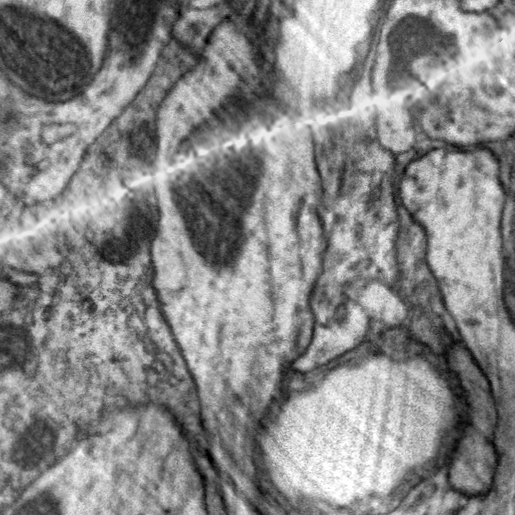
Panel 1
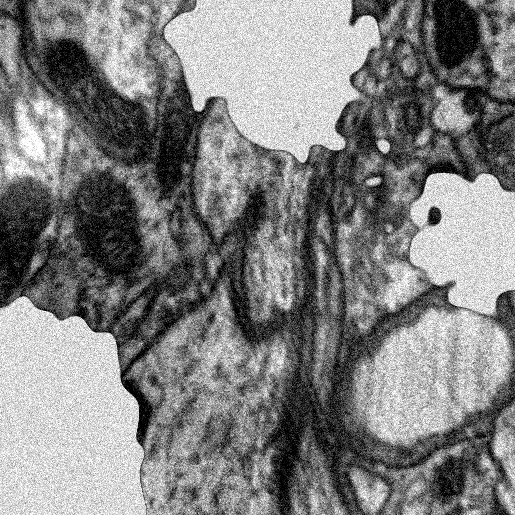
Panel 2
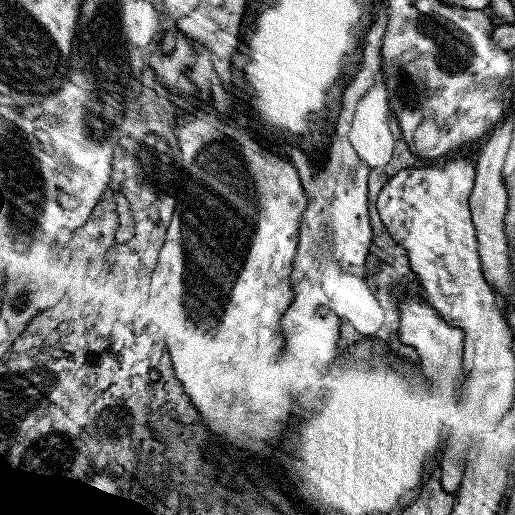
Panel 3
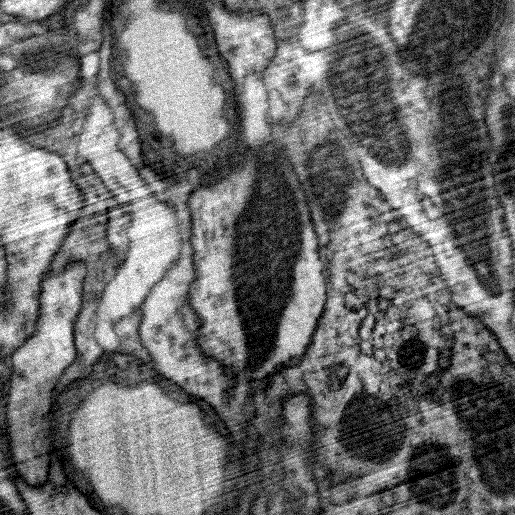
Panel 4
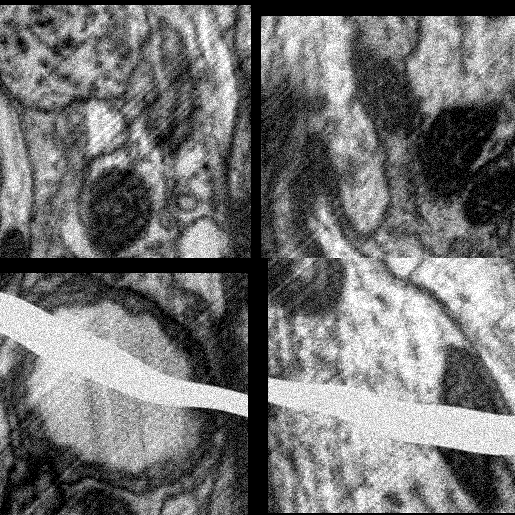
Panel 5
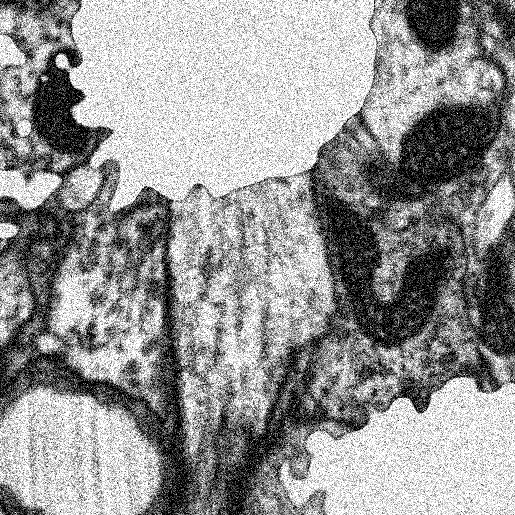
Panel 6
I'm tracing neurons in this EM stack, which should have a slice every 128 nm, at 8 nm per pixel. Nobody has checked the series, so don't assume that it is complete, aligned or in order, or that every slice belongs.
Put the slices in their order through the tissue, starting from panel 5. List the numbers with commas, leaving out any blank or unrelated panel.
5, 2, 6, 1, 3, 4

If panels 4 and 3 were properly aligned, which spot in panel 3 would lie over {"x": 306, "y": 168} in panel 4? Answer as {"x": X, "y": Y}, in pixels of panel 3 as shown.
{"x": 179, "y": 169}

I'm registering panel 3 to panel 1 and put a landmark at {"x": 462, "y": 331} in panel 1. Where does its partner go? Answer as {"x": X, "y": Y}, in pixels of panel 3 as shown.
{"x": 454, "y": 327}

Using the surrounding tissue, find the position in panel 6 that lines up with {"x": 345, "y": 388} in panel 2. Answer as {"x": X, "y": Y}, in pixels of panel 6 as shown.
{"x": 149, "y": 459}

